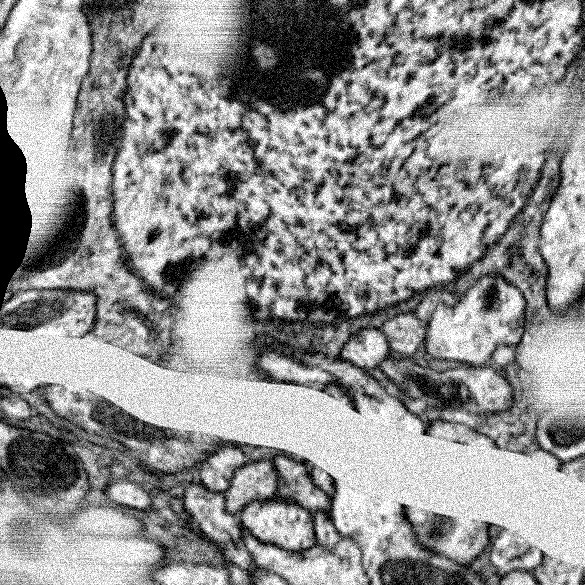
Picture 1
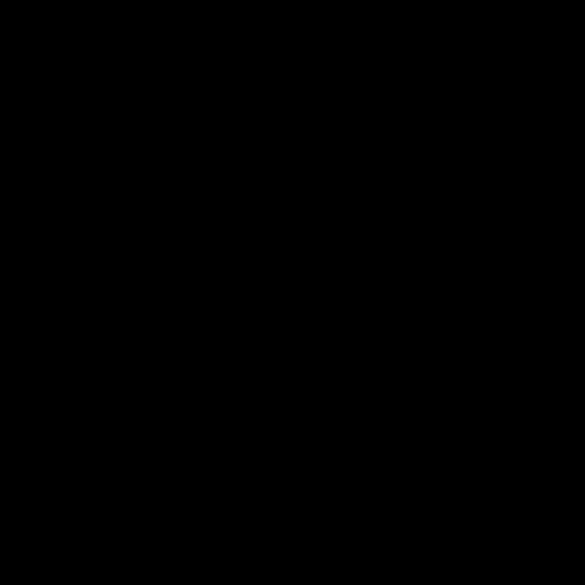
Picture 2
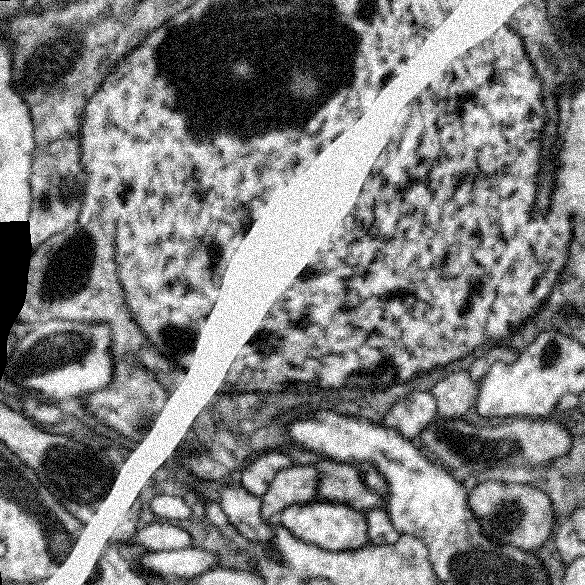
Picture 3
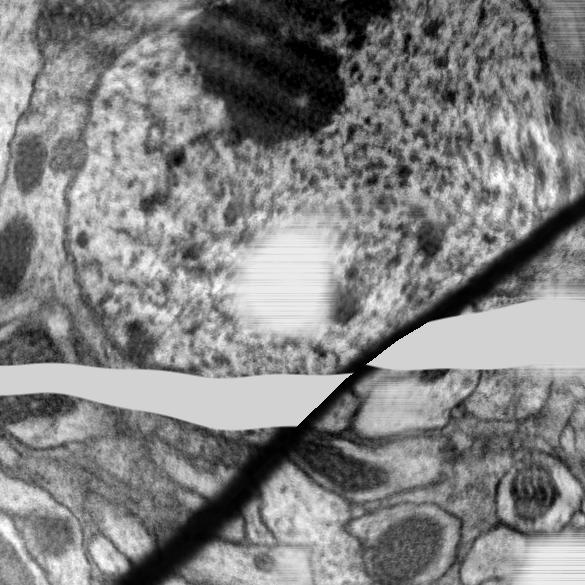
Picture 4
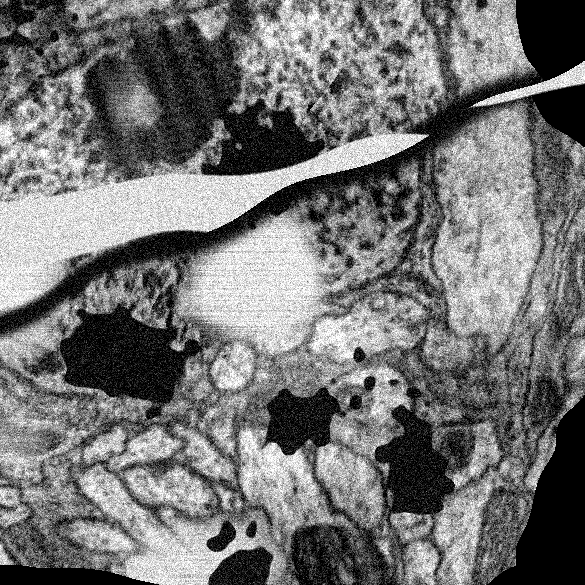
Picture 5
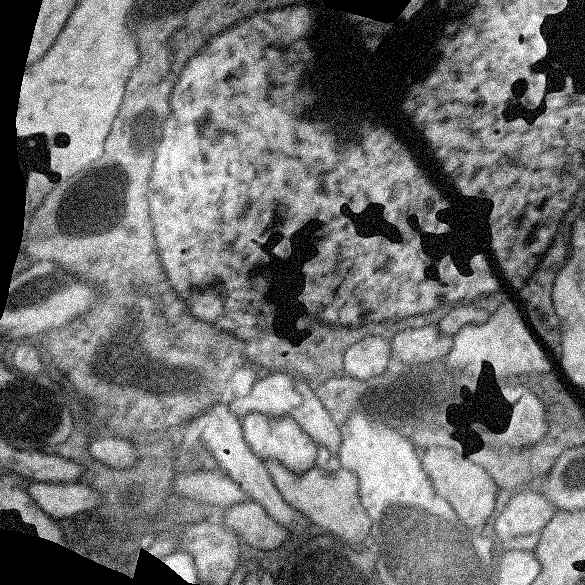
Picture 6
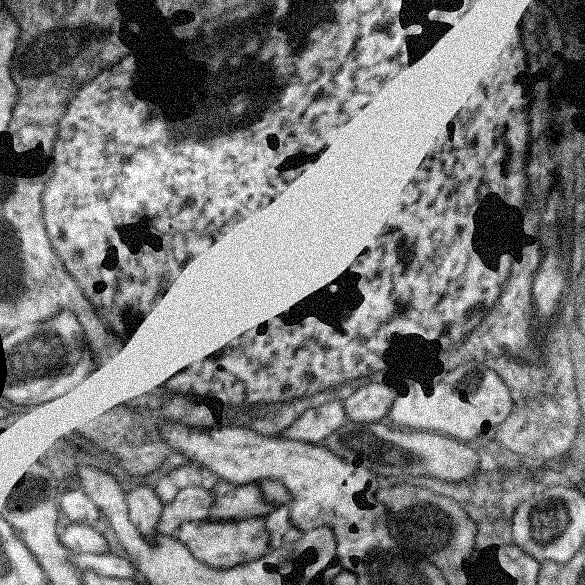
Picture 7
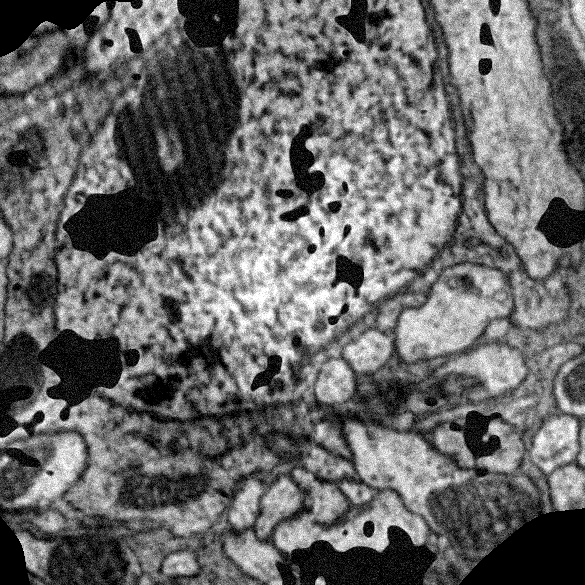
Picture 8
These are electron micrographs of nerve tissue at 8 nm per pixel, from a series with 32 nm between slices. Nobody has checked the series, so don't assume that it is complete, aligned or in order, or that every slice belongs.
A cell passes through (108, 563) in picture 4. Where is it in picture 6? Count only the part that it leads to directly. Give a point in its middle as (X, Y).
(114, 453)

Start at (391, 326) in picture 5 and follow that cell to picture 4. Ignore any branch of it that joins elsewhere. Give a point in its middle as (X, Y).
(446, 377)

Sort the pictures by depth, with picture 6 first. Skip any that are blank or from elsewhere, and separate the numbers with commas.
6, 5, 8, 1, 3, 7, 4

